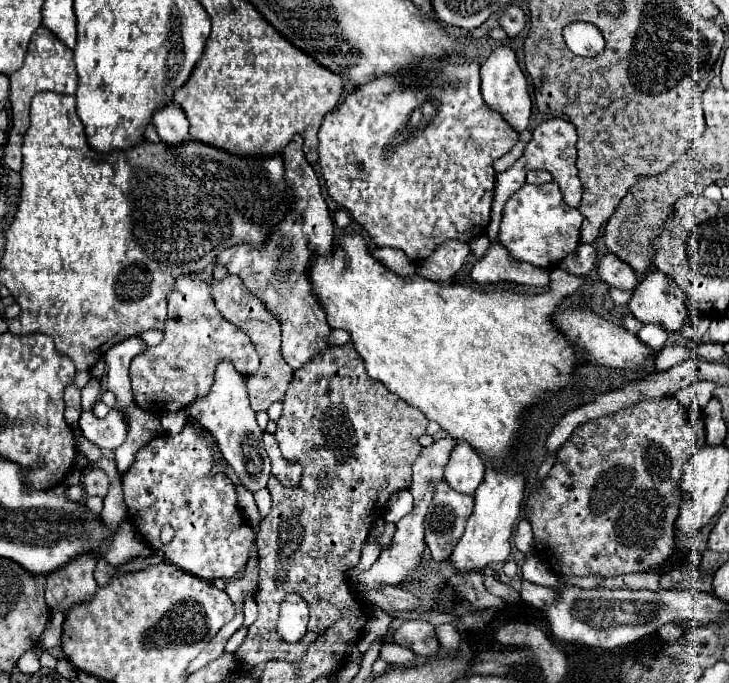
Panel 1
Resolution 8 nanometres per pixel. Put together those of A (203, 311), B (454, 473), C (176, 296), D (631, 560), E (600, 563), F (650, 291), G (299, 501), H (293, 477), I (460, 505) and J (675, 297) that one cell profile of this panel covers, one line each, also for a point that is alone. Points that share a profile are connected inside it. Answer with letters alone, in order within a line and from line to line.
A C
B
D E
F J
G
H
I

